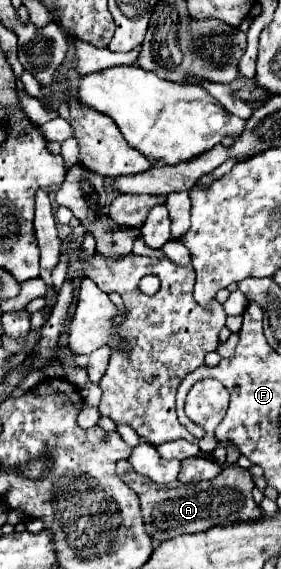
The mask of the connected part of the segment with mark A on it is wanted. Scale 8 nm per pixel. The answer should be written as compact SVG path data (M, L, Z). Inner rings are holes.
M128 460L118 462L118 476L140 496L142 516L148 534L156 542L164 542L178 534L202 532L216 524L236 524L246 520L258 520L262 516L260 506L252 498L252 474L240 466L224 466L216 480L198 484L180 484L178 488L156 488L154 484L142 484L142 476L128 464Z

